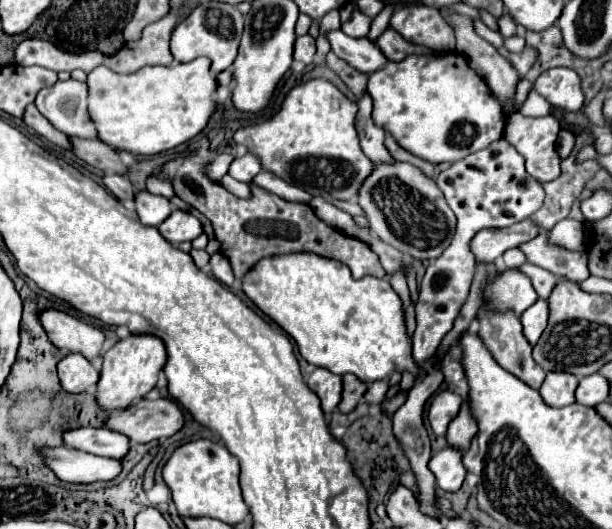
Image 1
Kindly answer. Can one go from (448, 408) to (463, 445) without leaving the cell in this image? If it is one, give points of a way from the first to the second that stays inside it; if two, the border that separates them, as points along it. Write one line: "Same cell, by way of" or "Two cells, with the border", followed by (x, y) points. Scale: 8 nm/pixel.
Two cells, with the border (446, 437), (449, 424), (452, 423), (452, 421), (457, 417), (457, 414), (459, 414), (459, 412), (461, 411), (461, 406), (464, 404), (464, 402)

